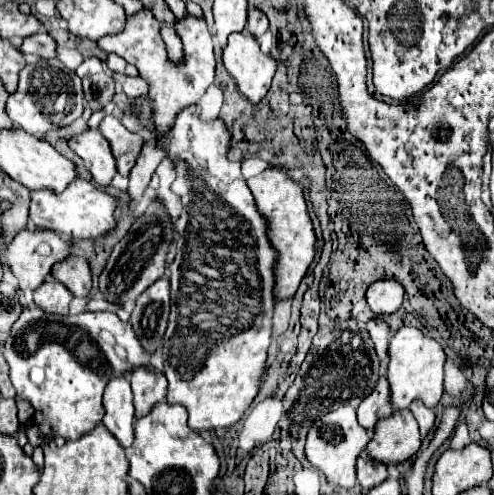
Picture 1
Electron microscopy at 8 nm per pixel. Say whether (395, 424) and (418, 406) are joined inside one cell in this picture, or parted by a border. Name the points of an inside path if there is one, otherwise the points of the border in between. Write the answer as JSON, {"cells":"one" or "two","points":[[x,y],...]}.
{"cells":"two","points":[[409,408],[412,412],[412,415],[416,418],[416,421],[419,425],[419,432],[421,433],[421,436],[424,438]]}

